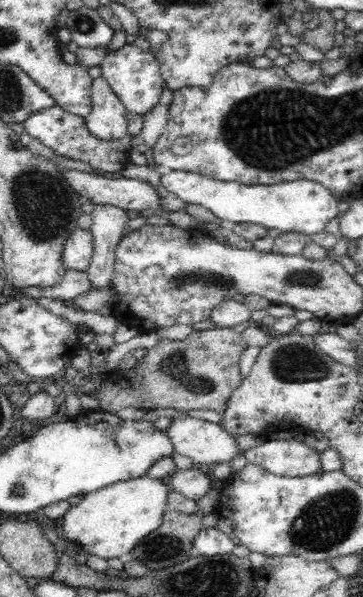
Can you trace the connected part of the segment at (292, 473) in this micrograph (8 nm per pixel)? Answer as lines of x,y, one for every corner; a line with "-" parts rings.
271,439
244,451
247,464
261,466
280,477
301,478
322,473
320,452
297,441

